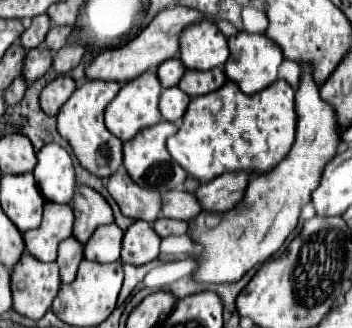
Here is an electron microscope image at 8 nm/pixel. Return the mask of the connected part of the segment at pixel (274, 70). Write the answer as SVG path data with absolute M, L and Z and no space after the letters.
M238 31L236 35L228 37L228 47L230 47L230 57L224 63L226 77L230 81L236 81L244 93L258 93L278 79L278 67L284 59L282 49L274 41L270 41L266 35Z

